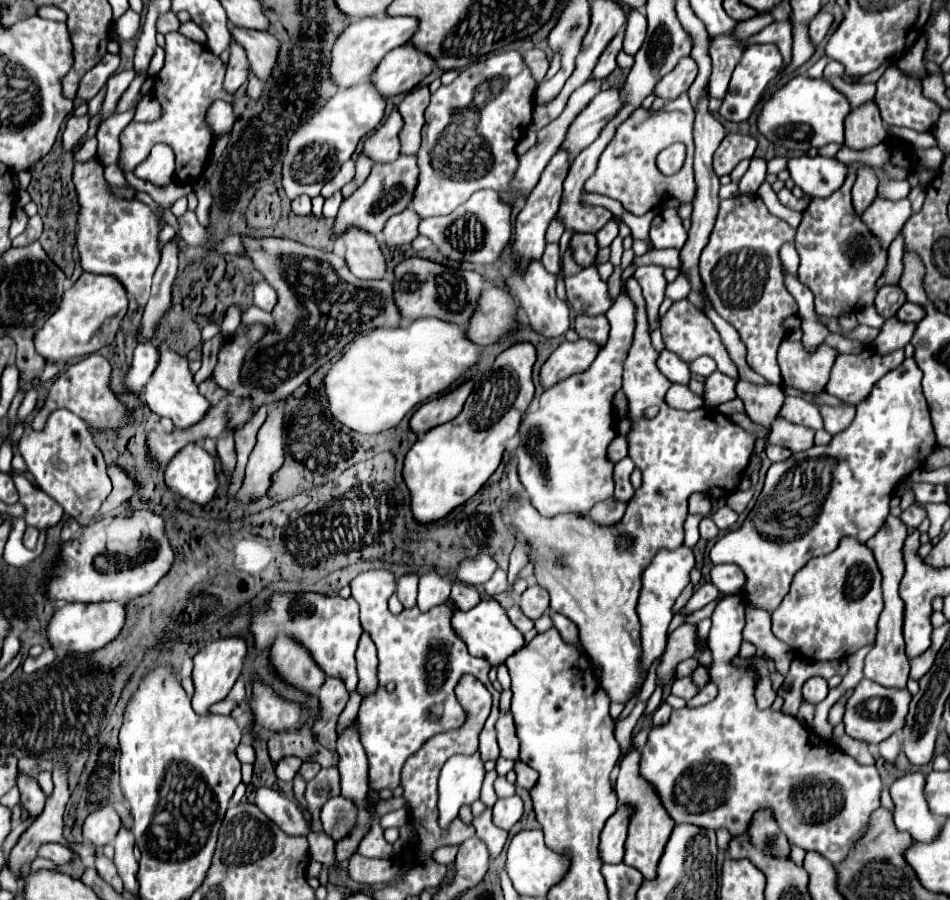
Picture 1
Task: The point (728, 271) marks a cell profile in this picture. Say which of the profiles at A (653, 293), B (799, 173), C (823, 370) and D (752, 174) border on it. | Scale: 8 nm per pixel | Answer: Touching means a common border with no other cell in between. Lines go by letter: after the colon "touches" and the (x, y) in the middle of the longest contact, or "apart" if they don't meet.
A: apart
B: apart
C: touches (777, 361)
D: touches (747, 194)

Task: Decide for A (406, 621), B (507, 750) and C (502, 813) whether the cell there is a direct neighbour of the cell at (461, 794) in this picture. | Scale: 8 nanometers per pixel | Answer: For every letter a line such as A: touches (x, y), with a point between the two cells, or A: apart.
A: touches (480, 756)
B: apart
C: apart

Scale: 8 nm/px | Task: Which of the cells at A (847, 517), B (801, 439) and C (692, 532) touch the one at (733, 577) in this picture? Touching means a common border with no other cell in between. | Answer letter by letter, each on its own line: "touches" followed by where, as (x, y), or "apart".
A: touches (740, 569)
B: apart
C: apart

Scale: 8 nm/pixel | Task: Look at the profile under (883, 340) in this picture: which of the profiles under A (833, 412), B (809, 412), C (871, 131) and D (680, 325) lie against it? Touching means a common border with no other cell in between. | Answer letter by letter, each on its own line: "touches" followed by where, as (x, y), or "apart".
A: apart
B: apart
C: apart
D: apart

